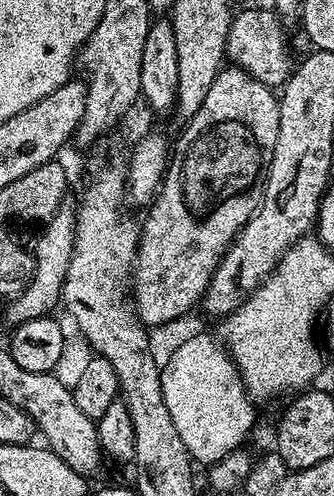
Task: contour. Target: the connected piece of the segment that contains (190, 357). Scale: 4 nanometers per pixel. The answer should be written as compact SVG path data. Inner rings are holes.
M191 337L181 342L172 351L167 365L165 361L161 369L161 395L165 395L165 407L169 407L177 435L181 435L181 443L185 443L192 458L198 464L200 461L204 467L216 465L234 449L244 448L243 440L250 435L255 425L255 409L251 406L253 401L239 377L239 369L226 348L216 338L215 341L211 337Z

